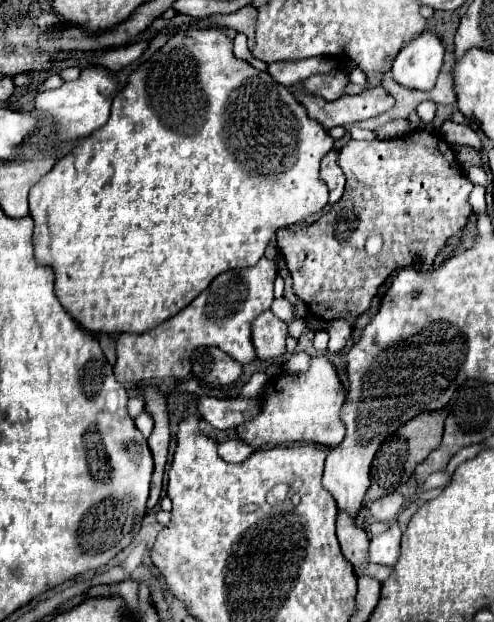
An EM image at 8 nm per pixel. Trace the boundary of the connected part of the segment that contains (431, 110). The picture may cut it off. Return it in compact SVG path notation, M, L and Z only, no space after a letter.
M425 101L418 105L417 114L425 125L431 123L436 114L436 104L431 101Z

